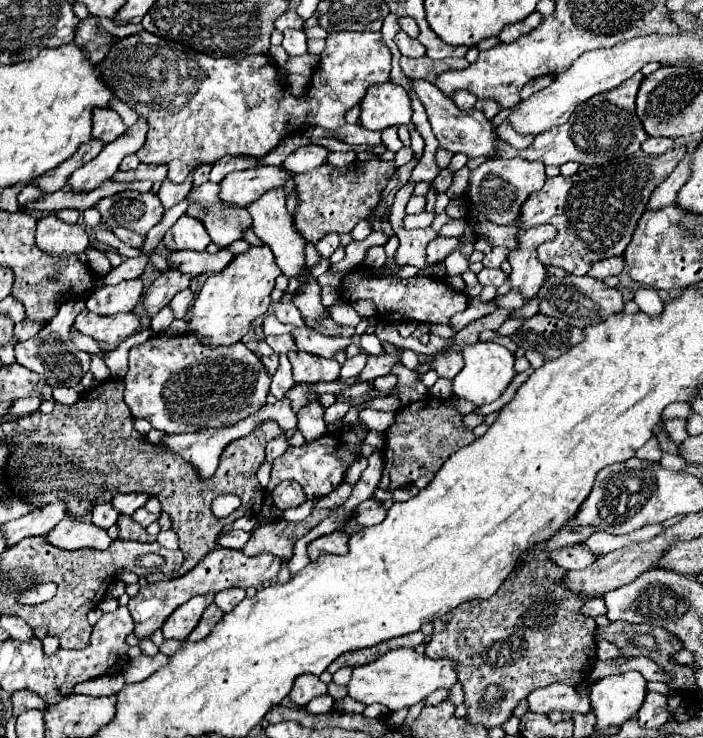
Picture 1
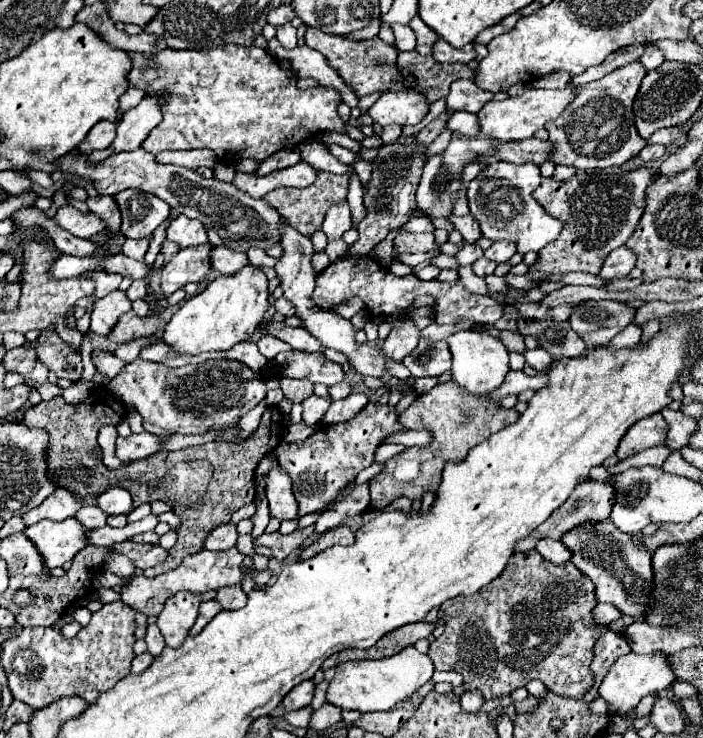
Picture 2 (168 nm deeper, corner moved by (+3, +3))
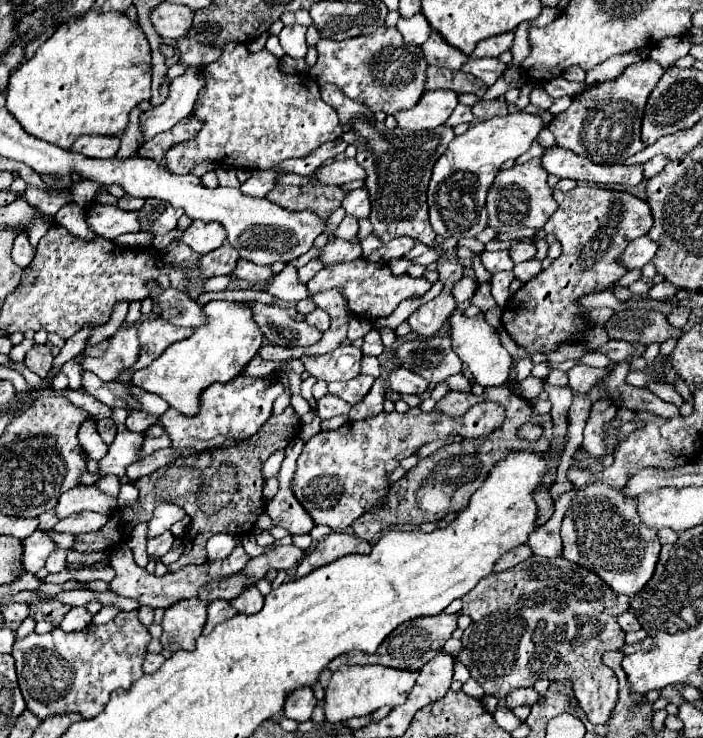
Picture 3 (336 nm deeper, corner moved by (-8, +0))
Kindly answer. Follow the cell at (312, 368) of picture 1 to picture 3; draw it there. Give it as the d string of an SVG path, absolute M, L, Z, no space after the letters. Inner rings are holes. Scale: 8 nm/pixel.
M341 345L327 355L317 357L301 357L305 371L315 379L323 379L325 383L347 381L359 375L361 349L353 345Z

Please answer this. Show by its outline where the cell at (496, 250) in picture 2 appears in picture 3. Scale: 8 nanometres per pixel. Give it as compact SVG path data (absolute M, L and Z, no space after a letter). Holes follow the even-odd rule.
M521 241L521 243L515 243L511 249L509 249L509 257L513 259L513 263L523 263L527 259L531 259L535 255L535 245L531 241Z

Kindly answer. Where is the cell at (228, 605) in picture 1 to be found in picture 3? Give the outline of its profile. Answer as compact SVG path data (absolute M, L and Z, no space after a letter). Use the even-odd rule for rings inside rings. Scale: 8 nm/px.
M249 585L241 591L239 597L231 599L231 605L239 611L239 613L245 613L245 615L253 615L257 611L261 611L263 607L263 595L259 593L259 589L255 585Z

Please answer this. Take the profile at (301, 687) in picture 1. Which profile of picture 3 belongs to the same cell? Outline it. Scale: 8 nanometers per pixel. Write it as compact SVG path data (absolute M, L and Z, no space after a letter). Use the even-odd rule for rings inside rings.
M297 689L295 693L291 693L291 697L287 697L287 705L283 709L285 717L295 719L295 721L307 721L311 719L311 713L317 705L317 699L313 695L313 689Z

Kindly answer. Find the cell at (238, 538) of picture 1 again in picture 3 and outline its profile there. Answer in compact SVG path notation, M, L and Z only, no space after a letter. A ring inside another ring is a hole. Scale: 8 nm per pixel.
M217 533L207 541L207 555L209 559L223 559L235 549L241 541L233 533Z

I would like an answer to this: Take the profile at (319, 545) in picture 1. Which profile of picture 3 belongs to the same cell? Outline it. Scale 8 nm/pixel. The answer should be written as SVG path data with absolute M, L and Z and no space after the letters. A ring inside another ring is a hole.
M333 531L331 535L327 535L325 539L321 539L317 543L315 549L311 549L303 561L297 567L297 577L303 577L307 573L311 573L313 569L327 565L343 555L349 553L369 553L371 545L351 533L341 533L341 531Z

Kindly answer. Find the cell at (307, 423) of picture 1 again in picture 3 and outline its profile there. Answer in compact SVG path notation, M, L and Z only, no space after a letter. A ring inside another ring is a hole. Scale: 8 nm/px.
M327 393L325 397L321 397L321 399L317 401L317 413L319 413L321 421L323 421L323 419L331 419L331 417L335 417L335 415L349 413L349 409L351 409L351 405L349 405L347 401L343 401L343 399L339 399L339 397L331 395L331 393Z

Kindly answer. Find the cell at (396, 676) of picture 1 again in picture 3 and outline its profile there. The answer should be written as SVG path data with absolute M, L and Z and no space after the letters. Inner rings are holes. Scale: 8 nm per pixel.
M341 665L327 687L325 699L325 717L327 721L345 721L351 717L363 717L369 715L371 711L389 705L389 707L399 707L407 699L407 693L411 693L413 685L417 683L419 671L407 671L407 669L391 669L383 665Z

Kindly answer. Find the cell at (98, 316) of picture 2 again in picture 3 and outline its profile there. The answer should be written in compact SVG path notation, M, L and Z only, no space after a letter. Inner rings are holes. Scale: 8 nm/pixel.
M121 325L109 337L109 349L103 357L75 357L83 365L83 369L93 371L103 381L115 381L119 371L133 365L139 355L139 341L137 341L137 325Z

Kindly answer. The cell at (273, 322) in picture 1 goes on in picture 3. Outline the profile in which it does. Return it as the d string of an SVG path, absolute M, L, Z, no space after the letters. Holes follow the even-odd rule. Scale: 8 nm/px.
M316 308L315 311L306 315L305 321L309 325L319 329L321 332L325 332L330 326L329 314L320 308Z

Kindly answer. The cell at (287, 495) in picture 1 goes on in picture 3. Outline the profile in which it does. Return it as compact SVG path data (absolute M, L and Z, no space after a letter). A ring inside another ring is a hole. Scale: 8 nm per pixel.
M293 439L287 445L285 459L283 459L281 469L277 473L279 491L267 503L267 515L273 519L275 525L287 529L291 535L309 533L315 527L313 519L303 509L303 505L297 501L297 497L293 495L293 489L291 489L291 481L293 481L293 475L295 475L295 469L297 469L295 461L301 455L301 449L303 449L303 441L301 439Z

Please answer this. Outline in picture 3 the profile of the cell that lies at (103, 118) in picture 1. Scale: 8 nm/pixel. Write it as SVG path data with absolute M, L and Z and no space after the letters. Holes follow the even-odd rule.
M83 135L75 141L71 149L75 149L77 153L83 153L85 157L113 157L119 151L119 145L121 145L121 139L113 135Z

